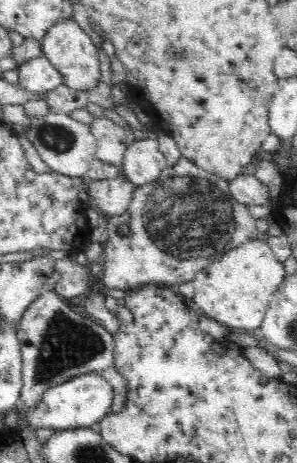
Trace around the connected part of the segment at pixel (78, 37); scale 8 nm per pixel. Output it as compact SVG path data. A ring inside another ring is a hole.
M73 16L60 18L48 26L44 31L41 51L61 70L68 86L86 92L96 85L101 85L98 83L100 78L98 49Z

